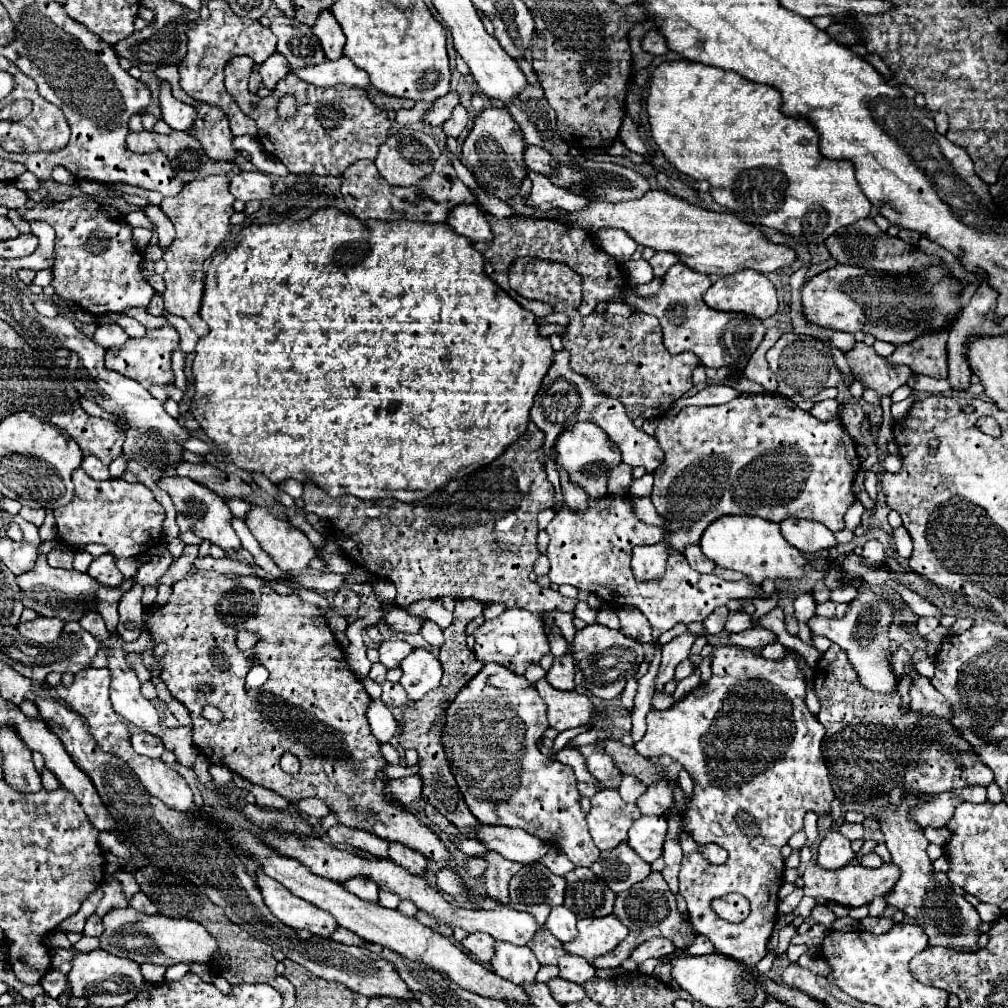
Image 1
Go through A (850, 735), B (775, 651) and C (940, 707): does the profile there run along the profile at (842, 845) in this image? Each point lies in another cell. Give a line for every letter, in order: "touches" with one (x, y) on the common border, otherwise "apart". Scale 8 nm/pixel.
A: apart
B: apart
C: apart

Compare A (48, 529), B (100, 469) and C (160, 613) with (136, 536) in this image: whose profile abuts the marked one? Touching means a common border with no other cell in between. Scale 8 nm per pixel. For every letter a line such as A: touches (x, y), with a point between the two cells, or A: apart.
A: touches (55, 522)
B: touches (91, 476)
C: apart

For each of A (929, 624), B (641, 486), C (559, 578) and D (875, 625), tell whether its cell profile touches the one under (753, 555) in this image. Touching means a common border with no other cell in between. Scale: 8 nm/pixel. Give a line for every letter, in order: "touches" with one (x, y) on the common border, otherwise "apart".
A: apart
B: apart
C: touches (751, 583)
D: apart

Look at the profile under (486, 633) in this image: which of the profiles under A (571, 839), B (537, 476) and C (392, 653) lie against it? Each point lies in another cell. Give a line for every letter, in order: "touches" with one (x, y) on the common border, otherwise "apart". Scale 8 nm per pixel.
A: touches (504, 666)
B: touches (526, 609)
C: apart

